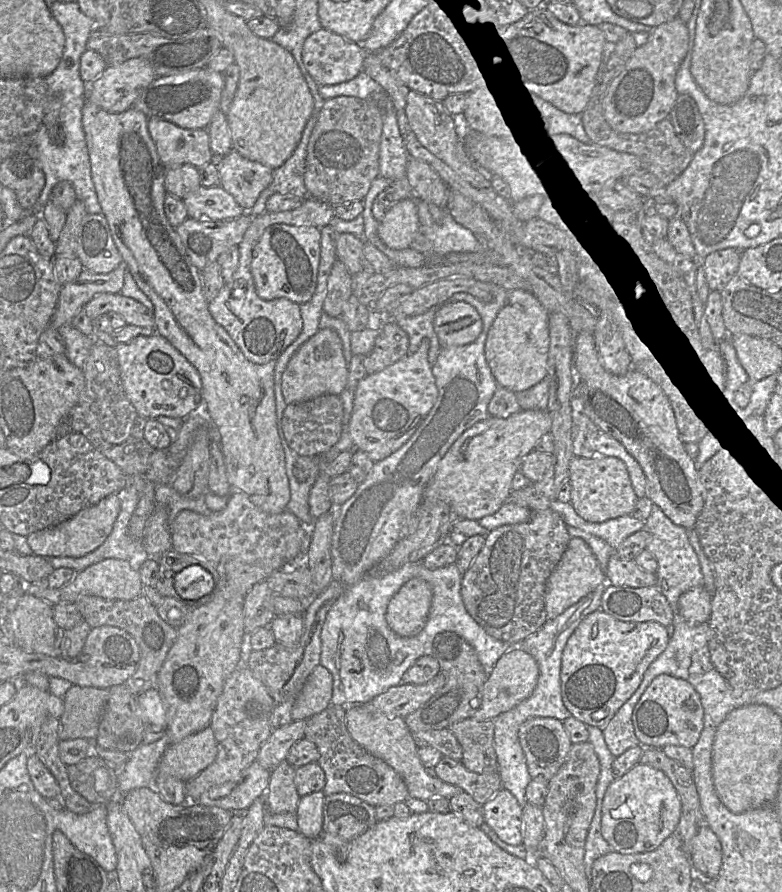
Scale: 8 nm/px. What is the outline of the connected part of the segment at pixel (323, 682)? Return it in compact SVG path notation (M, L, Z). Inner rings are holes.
M321 664L307 678L292 707L293 721L307 720L330 706L333 677Z

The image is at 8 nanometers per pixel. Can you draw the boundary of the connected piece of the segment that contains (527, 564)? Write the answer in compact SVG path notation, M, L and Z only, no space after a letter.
M551 508L534 511L524 523L491 530L479 554L463 572L461 596L468 613L491 636L519 645L548 620L546 583L570 540L568 526Z

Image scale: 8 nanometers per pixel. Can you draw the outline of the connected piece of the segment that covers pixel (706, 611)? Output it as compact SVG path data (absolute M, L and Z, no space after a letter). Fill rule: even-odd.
M698 586L682 593L678 599L678 609L690 625L708 622L711 615L712 594L704 586Z

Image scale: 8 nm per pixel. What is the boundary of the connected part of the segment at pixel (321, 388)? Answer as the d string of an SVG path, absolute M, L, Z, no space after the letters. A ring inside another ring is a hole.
M319 329L292 356L282 374L282 393L286 404L305 402L331 394L341 395L347 389L349 365L343 355L342 341L333 329Z

